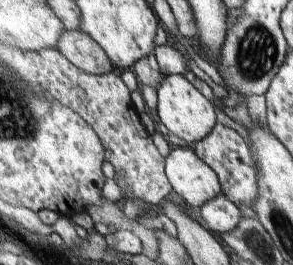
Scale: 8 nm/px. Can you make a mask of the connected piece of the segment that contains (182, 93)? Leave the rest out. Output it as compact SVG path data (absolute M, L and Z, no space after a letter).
M168 74L163 77L157 89L157 111L161 123L172 135L184 139L186 143L203 140L217 124L213 103L198 91L185 74Z

